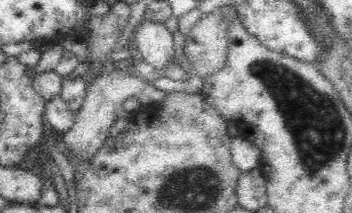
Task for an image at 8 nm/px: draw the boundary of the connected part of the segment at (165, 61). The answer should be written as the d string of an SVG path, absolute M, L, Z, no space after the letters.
M146 22L133 32L133 42L137 46L139 59L143 60L156 72L164 72L174 63L174 37L164 23Z

